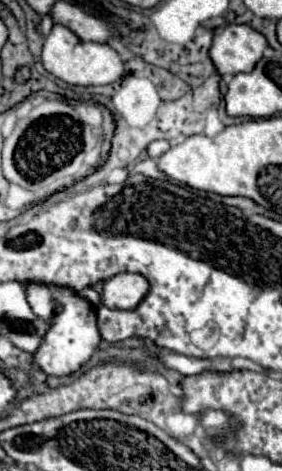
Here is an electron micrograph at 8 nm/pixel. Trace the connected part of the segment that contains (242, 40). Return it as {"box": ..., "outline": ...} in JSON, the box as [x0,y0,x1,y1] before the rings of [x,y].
{"box":[208,24,266,76],"outline":[[[228,24],[214,34],[212,46],[208,50],[220,76],[250,72],[254,64],[262,58],[266,38],[246,24]]]}

